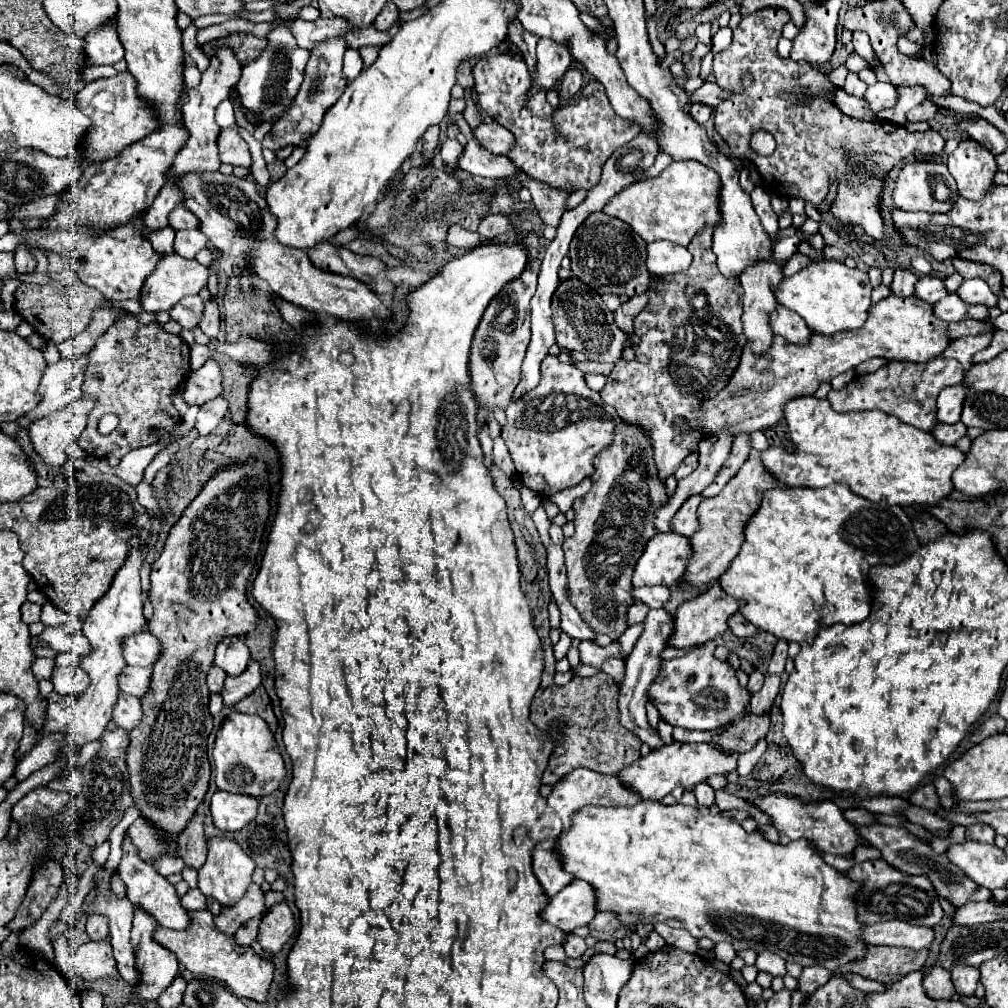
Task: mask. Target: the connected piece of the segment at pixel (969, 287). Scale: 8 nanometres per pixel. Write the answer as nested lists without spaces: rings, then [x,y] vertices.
[[[983,279],[963,281],[955,293],[969,305],[997,305],[997,295],[991,295],[991,289],[987,287],[987,283],[983,283]]]

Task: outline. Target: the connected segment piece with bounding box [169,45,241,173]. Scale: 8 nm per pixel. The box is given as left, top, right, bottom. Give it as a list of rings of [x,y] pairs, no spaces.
[[[227,45],[215,47],[215,53],[211,55],[209,69],[201,73],[201,83],[195,89],[185,89],[185,99],[181,105],[181,117],[183,117],[183,127],[189,131],[187,143],[179,149],[175,155],[171,171],[217,171],[221,165],[219,159],[219,149],[217,149],[217,135],[219,135],[219,125],[215,123],[215,107],[229,97],[229,89],[239,81],[239,71],[241,63],[233,55],[233,49]]]

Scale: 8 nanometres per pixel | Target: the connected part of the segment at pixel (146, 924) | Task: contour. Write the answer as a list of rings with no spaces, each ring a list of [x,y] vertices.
[[[135,909],[133,929],[131,929],[131,947],[133,947],[133,953],[135,953],[135,969],[137,969],[139,975],[137,975],[137,981],[133,985],[133,995],[141,1001],[157,1001],[157,997],[177,977],[177,969],[179,969],[175,955],[171,955],[171,951],[167,951],[165,947],[161,947],[159,943],[153,941],[151,935],[153,935],[155,927],[157,927],[155,919],[151,919],[145,911]]]

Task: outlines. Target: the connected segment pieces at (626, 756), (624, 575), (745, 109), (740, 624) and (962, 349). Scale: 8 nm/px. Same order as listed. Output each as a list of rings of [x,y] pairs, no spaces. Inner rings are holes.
[[[597,673],[587,679],[573,677],[571,683],[563,687],[551,685],[533,699],[529,719],[541,733],[547,733],[553,739],[553,753],[549,757],[545,777],[541,779],[545,785],[555,785],[563,775],[579,767],[613,775],[641,755],[641,741],[633,733],[619,727],[615,699],[617,683],[605,673]],[[561,723],[567,725],[565,731],[561,731]]]
[[[621,421],[613,431],[613,443],[595,461],[591,489],[575,499],[575,533],[565,539],[565,569],[569,601],[581,619],[595,631],[617,639],[625,629],[625,611],[631,605],[631,569],[647,539],[655,535],[655,507],[667,503],[665,483],[657,477],[653,447],[643,427]]]
[[[781,7],[759,9],[741,19],[733,29],[731,45],[713,57],[717,83],[735,93],[715,109],[715,131],[725,139],[733,157],[755,163],[761,183],[771,195],[799,197],[817,207],[823,203],[829,183],[839,181],[837,199],[829,209],[831,217],[843,223],[857,223],[867,235],[883,239],[885,227],[879,217],[883,177],[909,155],[927,157],[941,153],[945,139],[937,131],[909,133],[887,121],[865,123],[839,113],[837,107],[827,103],[827,97],[811,97],[809,93],[831,93],[835,85],[807,61],[777,55],[781,29],[789,21],[789,13]],[[743,73],[753,75],[751,87],[741,85]],[[755,131],[767,131],[775,137],[777,149],[773,155],[763,157],[751,149],[749,141]]]
[[[733,613],[733,615],[727,619],[727,627],[729,627],[729,629],[733,631],[733,635],[737,635],[737,637],[749,637],[749,635],[755,635],[755,633],[759,631],[755,625],[747,623],[741,613]]]
[[[981,333],[981,335],[967,335],[967,337],[961,337],[961,339],[955,339],[947,345],[947,349],[943,351],[943,357],[951,357],[951,359],[957,359],[963,367],[971,367],[973,361],[971,357],[977,353],[977,351],[983,351],[989,347],[991,343],[991,337],[993,333]]]

